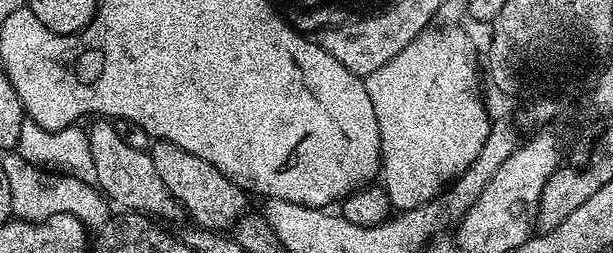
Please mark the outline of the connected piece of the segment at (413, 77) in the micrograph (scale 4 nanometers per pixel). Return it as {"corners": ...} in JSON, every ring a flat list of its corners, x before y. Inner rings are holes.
{"corners":[[428,28,424,31,420,37,416,40,412,40,412,44,408,44,408,48,404,48,404,52,400,52,400,56,392,56,392,60,388,60,388,64,384,64,384,68,376,68,376,72,372,72,369,76,364,79,366,87,368,88,368,97,372,99,372,109,376,111,376,124,380,124,380,148,382,149,382,169,380,171,380,182,381,185,386,187,386,195,390,201,391,207,395,211,401,212,404,210,415,210,417,206,423,206,425,202,431,202,437,194,441,194,455,178,459,178,460,175,467,170,467,168,474,163,476,158,480,156,480,150,484,148,484,142,488,140,488,132,490,131,492,125,492,118,490,119,490,114,486,111,486,106,473,94,473,90,478,86,478,54,474,51,474,42,465,34,461,28,440,28,442,30,436,31,435,28]]}

